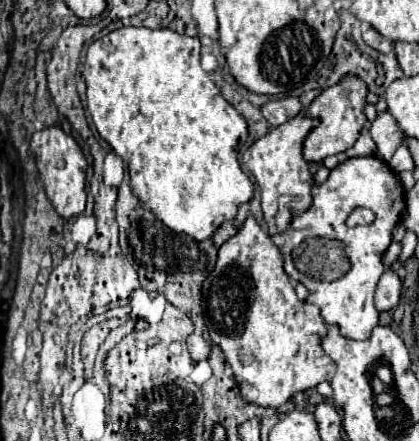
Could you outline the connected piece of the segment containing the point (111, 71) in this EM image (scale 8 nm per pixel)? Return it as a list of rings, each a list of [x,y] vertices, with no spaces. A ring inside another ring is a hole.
[[[121,28],[121,30],[113,30],[111,34],[107,34],[107,36],[103,36],[103,38],[99,38],[99,40],[89,44],[87,58],[85,58],[85,80],[87,80],[87,108],[89,108],[89,114],[93,118],[93,124],[95,124],[97,132],[99,132],[99,136],[103,140],[107,140],[111,144],[111,148],[125,160],[125,164],[129,168],[133,194],[141,202],[145,202],[151,208],[151,212],[167,228],[171,228],[173,232],[183,232],[183,234],[195,238],[197,242],[203,242],[205,238],[211,238],[215,234],[215,230],[225,220],[233,220],[237,216],[239,204],[249,202],[253,198],[253,184],[247,178],[247,174],[243,174],[243,170],[239,166],[239,158],[237,158],[237,144],[241,142],[243,136],[247,136],[247,122],[221,96],[221,90],[211,82],[209,74],[201,68],[199,50],[201,50],[199,38],[181,36],[181,34],[177,34],[177,32],[169,30],[169,28],[159,28],[159,30],[151,30],[151,28]]]

